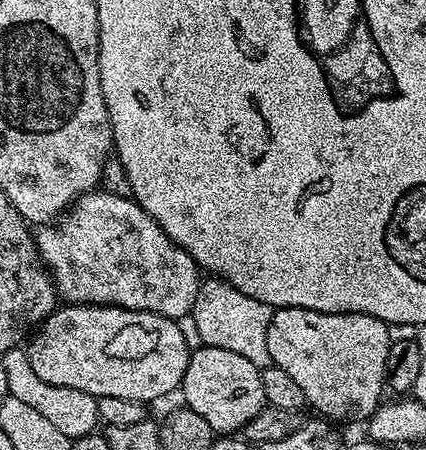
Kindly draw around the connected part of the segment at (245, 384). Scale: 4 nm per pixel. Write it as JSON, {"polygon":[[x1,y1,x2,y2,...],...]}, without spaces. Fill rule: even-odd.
{"polygon":[[196,346,188,357,188,368,181,386,182,402,193,413,205,417,216,433,242,432,243,427,267,406,265,385,261,385,262,375,261,368,238,353]]}

